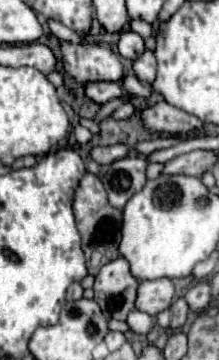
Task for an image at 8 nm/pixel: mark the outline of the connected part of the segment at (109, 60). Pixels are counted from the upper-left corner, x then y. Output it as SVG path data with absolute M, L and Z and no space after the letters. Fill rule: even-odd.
M62 42L62 54L64 54L66 72L82 84L94 82L94 80L116 82L124 76L118 54L108 48L94 46L94 44L74 46L68 42Z

